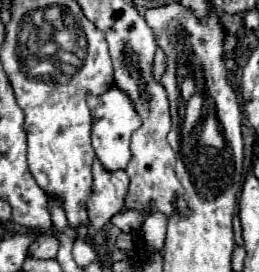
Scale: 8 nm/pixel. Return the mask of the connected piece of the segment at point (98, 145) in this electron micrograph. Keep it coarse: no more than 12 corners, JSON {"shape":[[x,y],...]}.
{"shape":[[117,86],[87,94],[91,140],[105,170],[125,170],[141,126]]}

